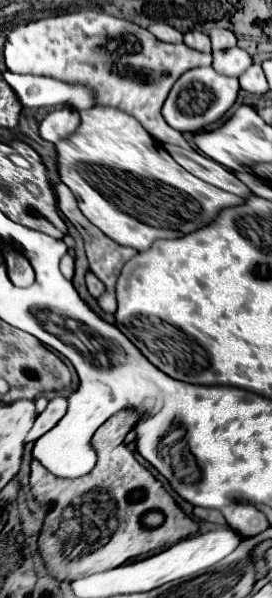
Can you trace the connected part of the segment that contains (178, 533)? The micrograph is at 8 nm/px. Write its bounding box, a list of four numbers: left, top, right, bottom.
[31,413,199,581]

